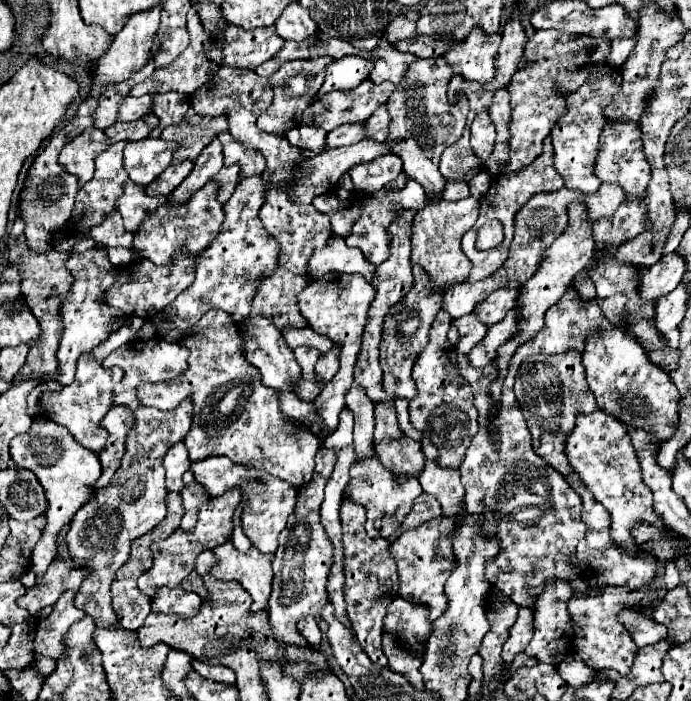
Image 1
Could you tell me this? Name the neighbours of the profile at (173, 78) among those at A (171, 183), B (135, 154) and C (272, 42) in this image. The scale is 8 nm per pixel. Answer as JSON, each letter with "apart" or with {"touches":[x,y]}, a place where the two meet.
{"A":"apart","B":"apart","C":{"touches":[209,57]}}

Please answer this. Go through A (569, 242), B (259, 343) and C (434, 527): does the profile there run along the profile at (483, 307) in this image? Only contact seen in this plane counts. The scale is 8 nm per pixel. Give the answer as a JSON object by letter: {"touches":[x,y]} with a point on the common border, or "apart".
{"A":{"touches":[517,296]},"B":"apart","C":"apart"}

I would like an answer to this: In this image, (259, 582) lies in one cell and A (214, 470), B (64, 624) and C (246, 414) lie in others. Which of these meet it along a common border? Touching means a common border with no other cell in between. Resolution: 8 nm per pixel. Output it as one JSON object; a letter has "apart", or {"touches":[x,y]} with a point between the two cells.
{"A":{"touches":[261,551]},"B":"apart","C":"apart"}

